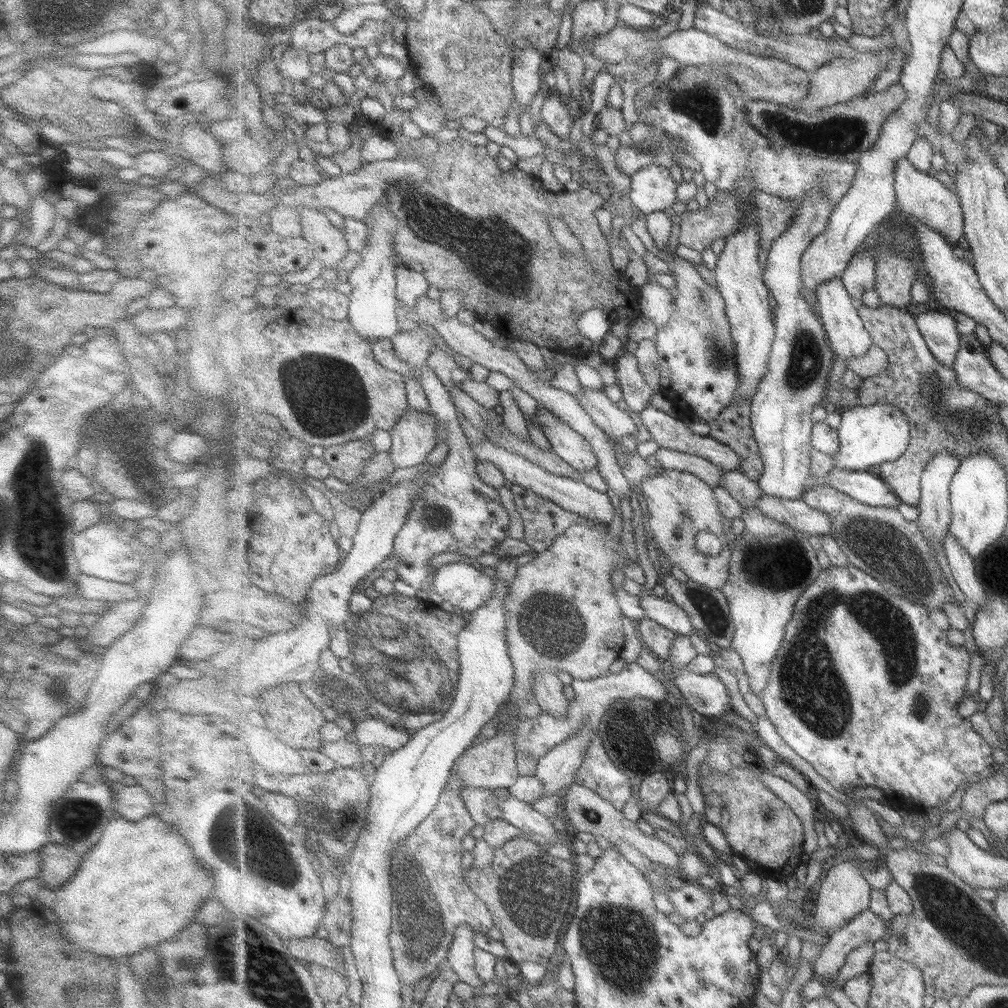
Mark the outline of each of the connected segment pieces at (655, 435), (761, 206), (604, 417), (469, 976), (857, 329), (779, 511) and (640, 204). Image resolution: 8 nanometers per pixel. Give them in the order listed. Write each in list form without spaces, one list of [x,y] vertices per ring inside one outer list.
[[[649,405],[641,412],[640,417],[641,423],[647,428],[651,439],[658,443],[659,448],[669,448],[699,456],[720,466],[725,471],[740,470],[742,458],[732,448],[729,448],[726,444],[721,444],[721,441],[715,440],[711,436],[708,437],[695,434],[693,430],[689,430],[685,422],[681,422],[677,417],[674,418],[673,416],[669,416],[669,414],[665,414],[663,410],[659,410],[659,408],[655,408],[655,406],[652,405]]]
[[[755,190],[753,196],[755,203],[755,217],[761,228],[761,268],[767,268],[769,252],[775,244],[775,240],[787,232],[787,228],[793,224],[797,216],[798,204],[796,201],[785,200],[775,195],[770,195],[761,190]]]
[[[584,388],[582,394],[575,394],[580,403],[586,408],[591,418],[602,428],[612,440],[621,442],[621,438],[639,436],[637,420],[631,416],[631,411],[621,410],[616,402],[613,402],[606,391],[589,390]]]
[[[463,924],[456,930],[456,938],[451,943],[450,951],[448,952],[447,963],[453,967],[453,970],[458,974],[461,982],[470,984],[477,990],[476,997],[478,996],[478,990],[483,989],[484,980],[477,974],[476,971],[476,958],[475,958],[475,944],[473,944],[473,938],[475,938],[475,932],[468,924]]]
[[[829,280],[825,284],[817,286],[817,311],[822,318],[826,333],[828,334],[830,343],[833,347],[833,354],[836,358],[849,360],[851,358],[861,358],[867,354],[867,350],[874,344],[869,329],[865,326],[864,320],[861,318],[859,304],[847,292],[843,281]]]
[[[761,495],[756,508],[767,518],[809,533],[811,536],[820,538],[832,534],[832,520],[824,512],[811,508],[806,499],[783,500],[783,498]]]
[[[651,165],[632,174],[630,200],[645,216],[663,212],[678,201],[678,185],[668,168]]]

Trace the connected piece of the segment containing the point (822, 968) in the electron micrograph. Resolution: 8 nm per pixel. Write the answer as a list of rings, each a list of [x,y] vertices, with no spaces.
[[[870,908],[852,918],[848,923],[839,930],[836,930],[829,938],[828,943],[822,945],[822,951],[819,958],[814,960],[814,979],[822,982],[823,980],[830,980],[835,978],[839,971],[845,966],[848,954],[853,952],[859,946],[864,945],[866,942],[877,942],[886,935],[887,924],[884,920],[873,912]]]

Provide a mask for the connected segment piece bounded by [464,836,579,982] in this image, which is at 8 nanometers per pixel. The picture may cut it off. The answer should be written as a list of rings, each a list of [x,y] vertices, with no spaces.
[[[524,837],[513,838],[506,846],[493,850],[495,861],[489,868],[469,867],[465,870],[464,877],[477,896],[484,900],[493,913],[496,928],[502,935],[502,943],[507,948],[508,959],[514,964],[527,960],[545,966],[541,982],[556,981],[558,965],[565,959],[563,940],[572,917],[577,908],[577,887],[579,875],[576,863],[570,860],[553,858],[547,853],[547,846],[534,843]]]

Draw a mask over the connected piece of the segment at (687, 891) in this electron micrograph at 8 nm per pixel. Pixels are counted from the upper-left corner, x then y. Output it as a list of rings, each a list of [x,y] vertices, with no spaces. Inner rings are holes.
[[[685,881],[678,889],[672,889],[671,892],[665,890],[665,894],[674,904],[677,914],[688,920],[697,918],[713,906],[710,890],[694,882]]]

